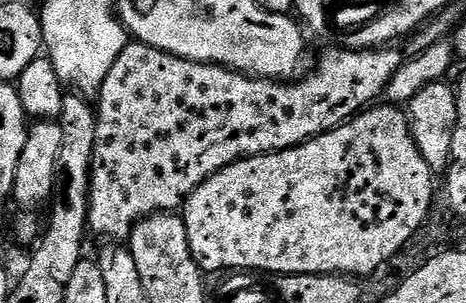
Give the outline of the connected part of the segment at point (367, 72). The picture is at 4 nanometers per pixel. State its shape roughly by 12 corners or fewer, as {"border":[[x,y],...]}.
{"border":[[138,41],[97,96],[90,234],[340,127],[403,67],[328,46],[300,81]]}

